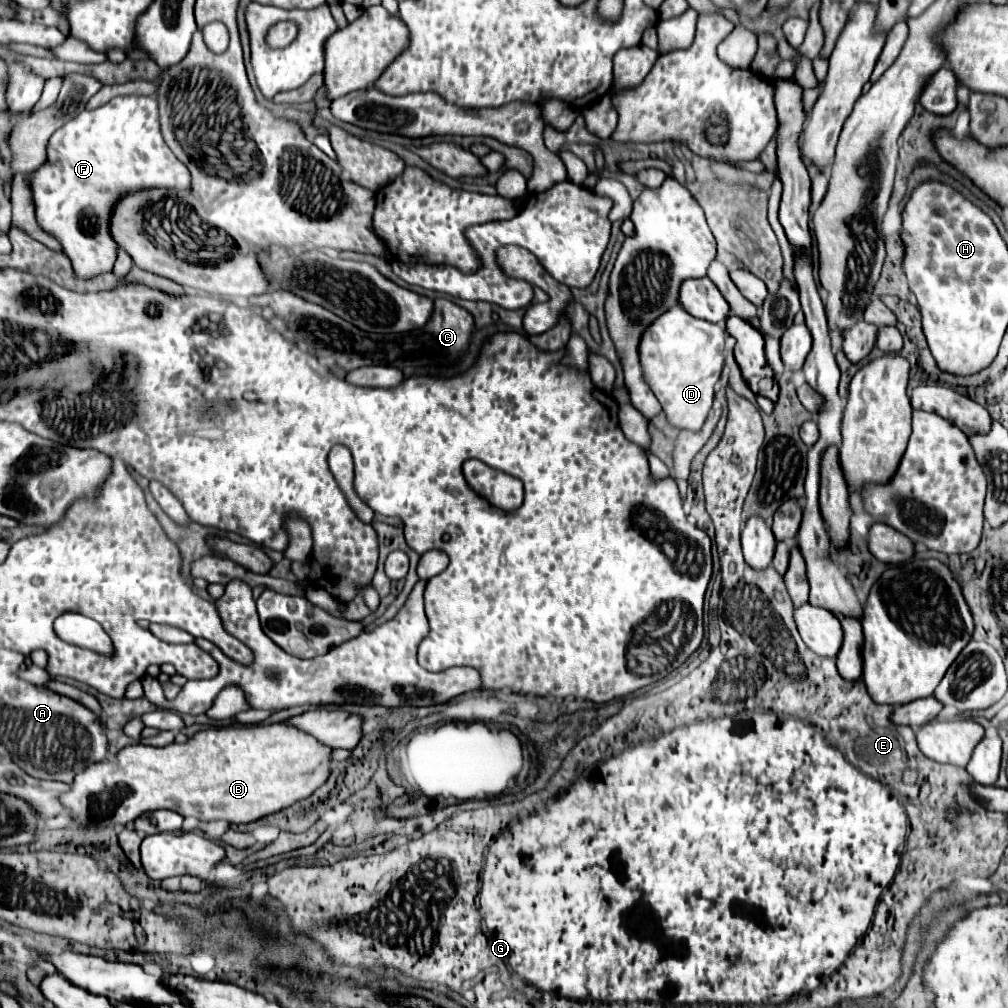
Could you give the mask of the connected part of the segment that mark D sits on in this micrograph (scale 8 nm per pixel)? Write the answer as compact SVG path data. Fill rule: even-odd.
M672 308L652 324L640 342L644 378L664 408L666 420L680 430L698 432L712 410L714 386L724 366L726 326L690 316L684 308Z

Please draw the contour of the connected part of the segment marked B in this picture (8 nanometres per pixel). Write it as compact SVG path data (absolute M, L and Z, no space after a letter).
M266 724L266 726L228 726L210 728L194 734L186 744L170 744L164 748L134 744L118 752L116 772L110 760L90 764L84 772L76 774L72 788L60 794L64 810L80 822L82 828L96 826L106 828L110 824L130 824L136 816L144 812L154 812L160 808L174 810L184 818L181 830L189 832L199 827L200 822L226 820L230 824L246 824L268 814L280 812L294 802L308 798L318 786L322 786L330 774L330 748L318 744L310 734L286 724Z

